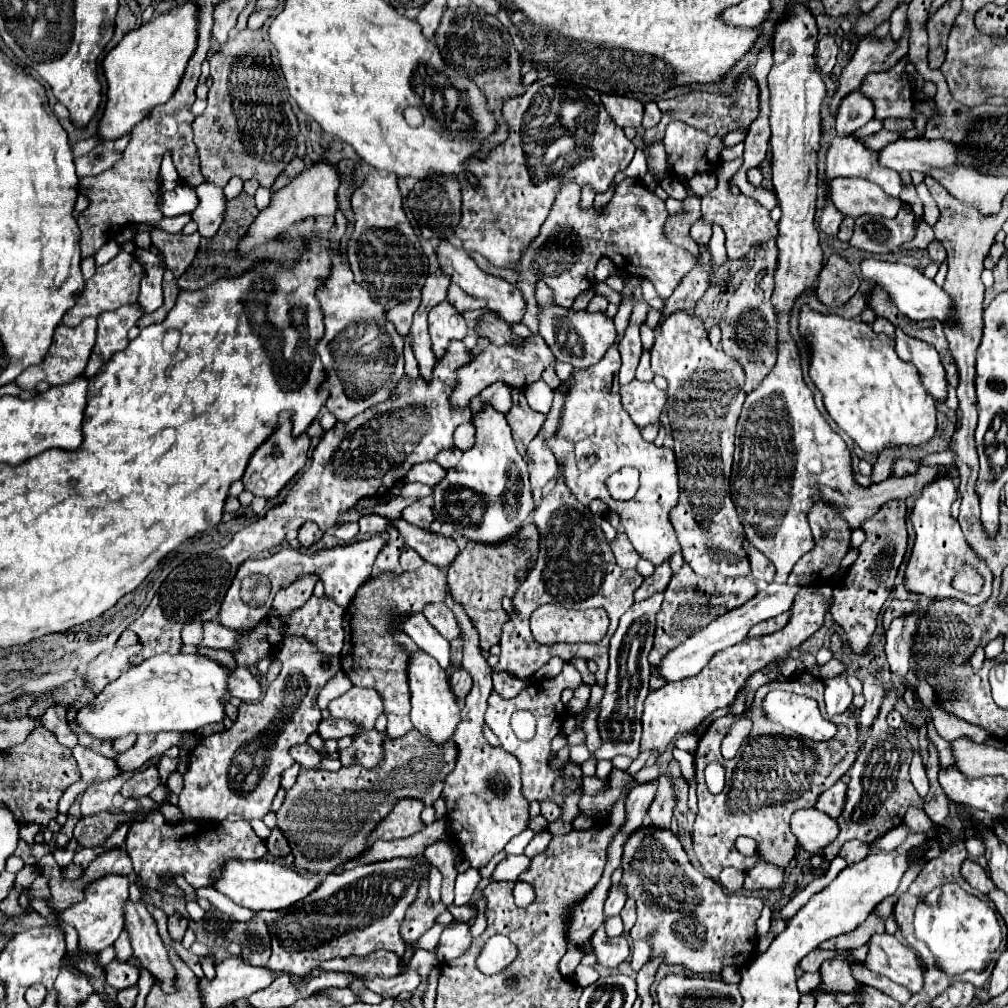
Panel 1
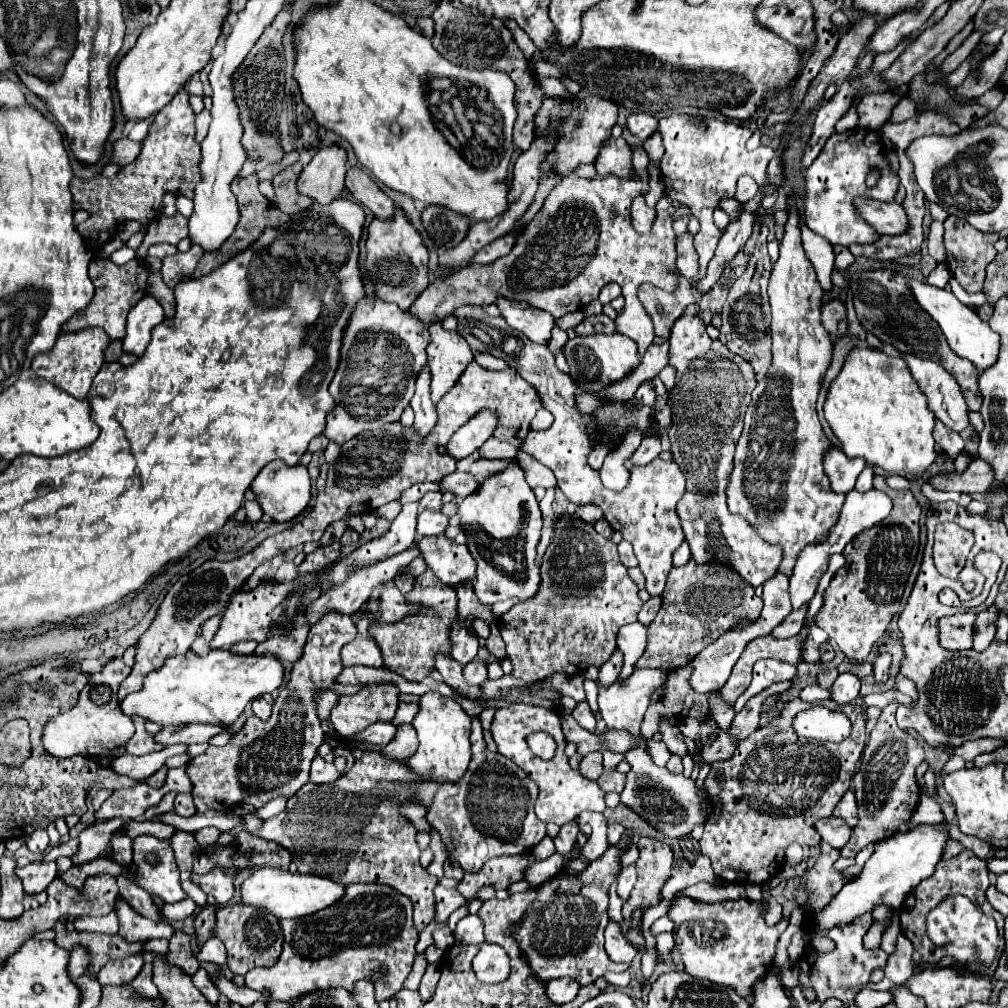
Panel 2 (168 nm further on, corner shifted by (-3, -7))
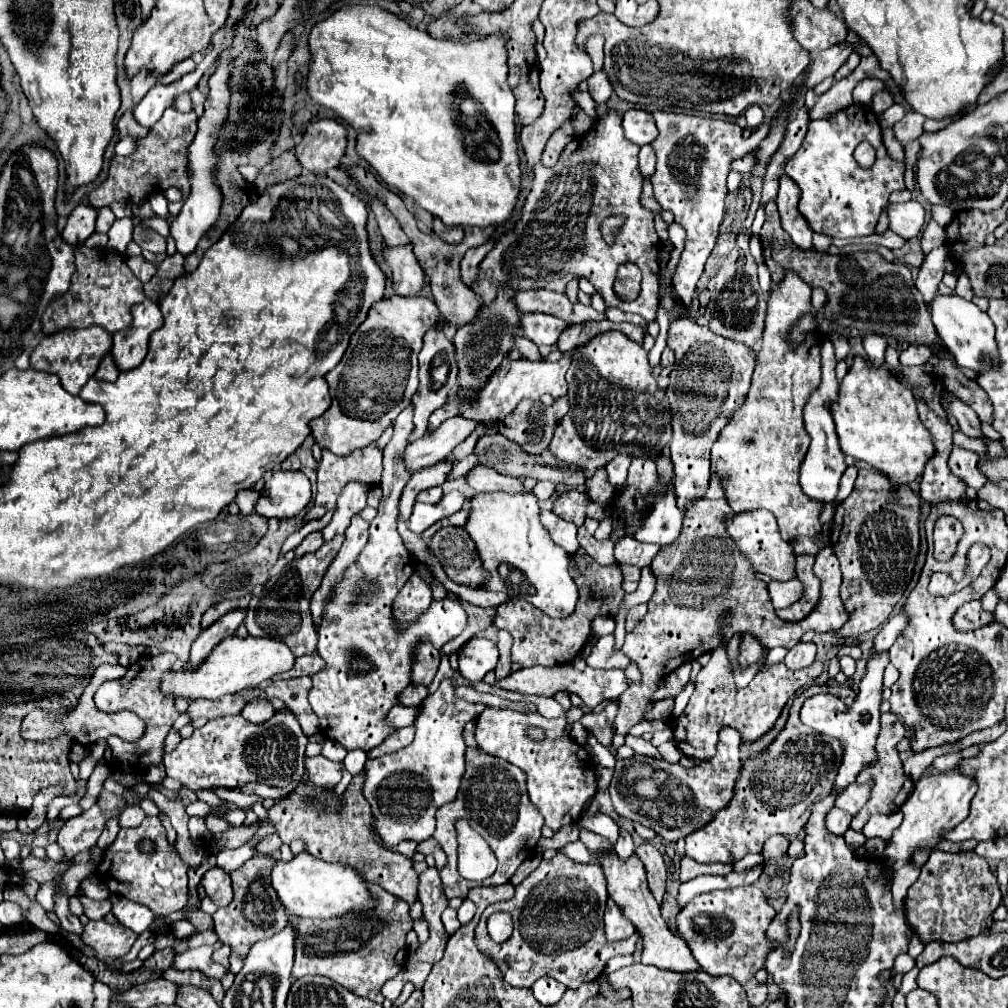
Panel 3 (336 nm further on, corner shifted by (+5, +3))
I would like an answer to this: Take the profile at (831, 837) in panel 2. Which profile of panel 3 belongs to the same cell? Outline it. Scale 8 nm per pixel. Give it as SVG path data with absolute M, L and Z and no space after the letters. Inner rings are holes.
M832 809L832 813L828 813L826 817L826 825L828 825L828 831L836 833L836 835L844 835L846 829L850 827L850 821L852 821L852 815L842 811L842 809Z

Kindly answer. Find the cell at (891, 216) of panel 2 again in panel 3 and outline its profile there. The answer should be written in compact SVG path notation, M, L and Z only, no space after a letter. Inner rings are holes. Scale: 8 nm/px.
M912 199L908 203L890 203L888 205L890 229L904 239L918 237L924 225L924 207Z

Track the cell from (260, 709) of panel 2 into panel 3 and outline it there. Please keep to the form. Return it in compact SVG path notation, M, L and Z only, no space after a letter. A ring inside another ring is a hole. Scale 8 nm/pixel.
M254 699L254 701L250 701L250 703L242 709L242 717L244 717L246 721L250 721L250 723L256 723L256 725L266 723L274 713L276 713L276 711L274 711L272 703L266 701L266 699Z

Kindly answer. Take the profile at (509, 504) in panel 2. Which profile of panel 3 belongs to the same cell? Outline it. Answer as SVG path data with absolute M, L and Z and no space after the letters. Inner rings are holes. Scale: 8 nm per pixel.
M478 493L474 499L470 499L470 505L472 509L466 523L466 531L476 541L480 559L484 561L484 569L488 569L492 575L488 579L488 585L484 587L490 591L504 591L512 599L528 601L550 617L572 615L580 599L580 591L568 571L568 553L552 541L550 533L540 523L540 507L536 497L532 497L532 493Z

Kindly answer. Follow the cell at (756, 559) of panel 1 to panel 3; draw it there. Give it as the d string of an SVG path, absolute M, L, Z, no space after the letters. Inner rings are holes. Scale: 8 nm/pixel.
M796 579L796 581L770 581L768 585L768 593L770 599L774 603L776 609L784 609L794 605L796 601L800 601L802 593L804 593L804 585Z

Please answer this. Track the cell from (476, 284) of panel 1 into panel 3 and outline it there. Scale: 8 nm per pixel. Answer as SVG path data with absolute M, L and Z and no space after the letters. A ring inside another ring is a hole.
M532 313L532 315L522 315L522 329L524 335L536 343L536 345L556 345L560 333L568 327L568 321L548 317L544 313Z

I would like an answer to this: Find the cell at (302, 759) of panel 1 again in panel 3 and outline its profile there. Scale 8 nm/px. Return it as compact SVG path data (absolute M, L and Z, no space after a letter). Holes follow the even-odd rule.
M322 755L306 759L306 769L310 773L310 781L316 787L334 789L340 783L340 779L342 779L342 765L334 763L334 761L328 761Z

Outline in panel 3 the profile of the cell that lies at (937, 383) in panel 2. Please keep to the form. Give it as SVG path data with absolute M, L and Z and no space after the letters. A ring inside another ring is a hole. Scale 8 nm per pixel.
M952 399L952 403L950 403L948 407L950 407L950 413L956 417L958 427L960 427L960 431L962 431L964 435L968 435L968 437L978 437L978 439L984 437L982 431L980 431L982 421L978 419L978 415L976 415L968 405L964 405L960 399Z

